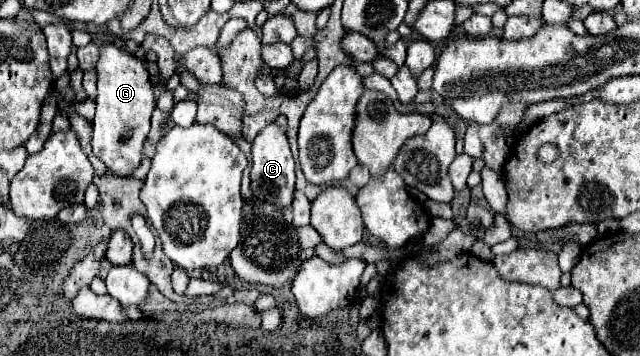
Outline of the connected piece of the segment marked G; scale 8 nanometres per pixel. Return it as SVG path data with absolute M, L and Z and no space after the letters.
M103 44L99 48L97 62L97 112L93 118L93 152L117 178L127 178L139 168L143 160L143 144L149 134L149 120L155 110L155 96L151 90L151 78L145 62L117 48L115 44Z

